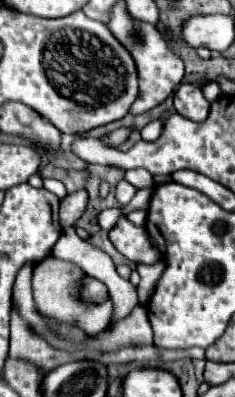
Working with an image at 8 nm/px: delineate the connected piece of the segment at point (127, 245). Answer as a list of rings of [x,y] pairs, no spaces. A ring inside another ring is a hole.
[[[124,216],[118,218],[112,230],[108,230],[108,238],[116,250],[134,264],[154,264],[160,260],[160,250],[150,234],[144,234],[144,228],[134,226]]]

